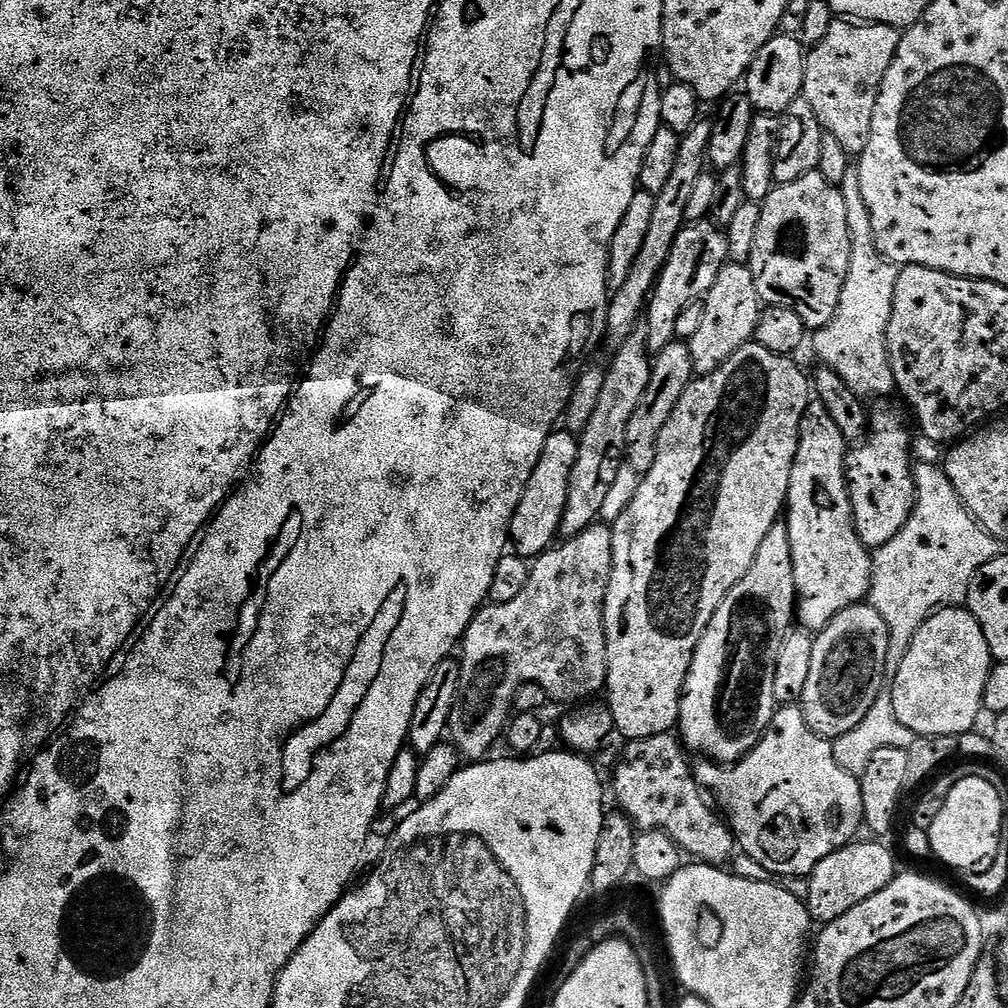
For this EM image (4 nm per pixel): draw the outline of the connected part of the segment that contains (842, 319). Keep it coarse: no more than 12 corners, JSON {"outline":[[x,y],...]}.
{"outline":[[859,171],[842,185],[850,270],[810,348],[855,396],[896,392],[900,268],[874,242]]}

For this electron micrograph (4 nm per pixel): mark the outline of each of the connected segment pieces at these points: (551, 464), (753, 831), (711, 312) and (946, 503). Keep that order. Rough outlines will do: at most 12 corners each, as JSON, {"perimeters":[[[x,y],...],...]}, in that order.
{"perimeters":[[[546,438],[508,534],[515,555],[557,543],[579,439]],[[798,706],[744,759],[692,764],[739,851],[805,878],[864,824]],[[724,264],[687,341],[696,376],[753,343],[762,311],[747,264]],[[913,439],[916,506],[874,556],[866,600],[886,622],[888,672],[1001,555]]]}

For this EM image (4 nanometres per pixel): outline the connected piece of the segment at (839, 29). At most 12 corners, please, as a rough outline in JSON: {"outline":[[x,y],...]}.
{"outline":[[836,18],[802,99],[849,157],[870,142],[901,29]]}

